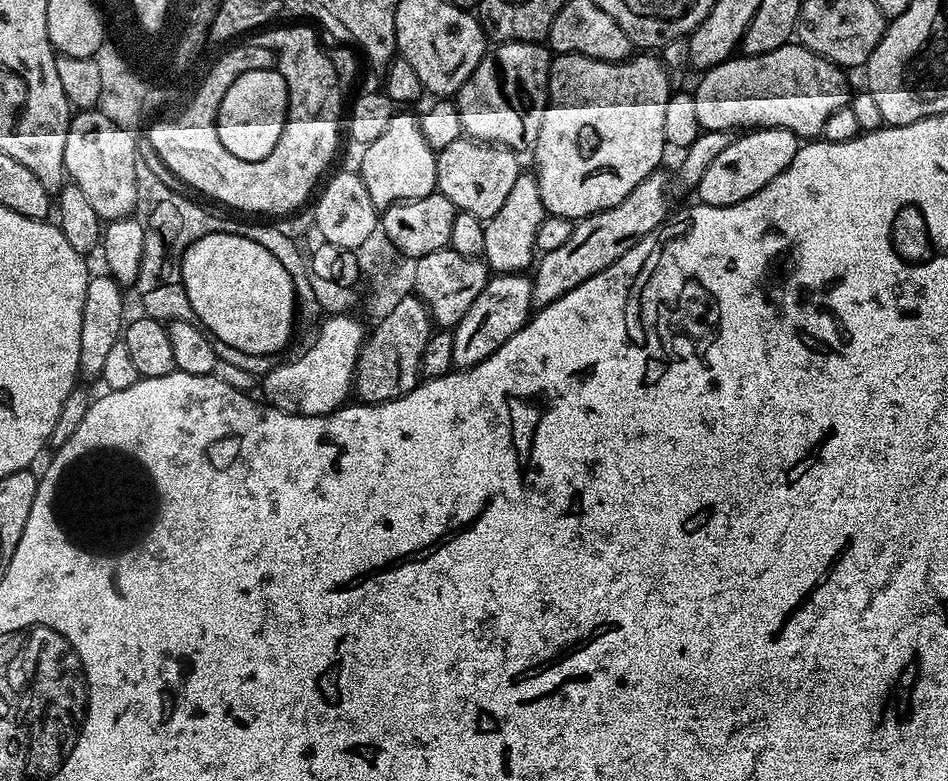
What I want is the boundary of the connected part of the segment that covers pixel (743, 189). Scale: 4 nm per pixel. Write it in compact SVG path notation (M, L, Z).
M758 128L737 135L736 140L730 142L730 146L726 146L726 150L722 150L714 162L710 162L706 174L702 174L694 189L695 199L710 206L734 206L758 194L758 190L778 178L778 174L782 174L782 170L794 162L794 154L798 154L801 143L801 137L785 128Z

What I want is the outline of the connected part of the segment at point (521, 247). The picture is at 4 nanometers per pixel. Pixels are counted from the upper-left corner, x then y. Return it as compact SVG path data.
M521 171L520 177L514 182L506 202L484 225L486 234L486 250L483 259L493 273L523 273L534 264L536 251L536 235L538 226L542 226L546 213L542 194L538 194L538 182L531 171Z

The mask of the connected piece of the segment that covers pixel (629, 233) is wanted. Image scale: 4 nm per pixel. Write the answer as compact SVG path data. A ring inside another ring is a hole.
M657 170L638 182L638 186L634 186L634 190L630 190L630 194L626 194L618 206L595 212L594 215L577 221L573 225L570 240L565 245L545 252L537 259L531 279L533 305L538 308L549 305L586 278L606 270L606 266L618 262L626 250L659 228L669 216L668 176L664 170Z

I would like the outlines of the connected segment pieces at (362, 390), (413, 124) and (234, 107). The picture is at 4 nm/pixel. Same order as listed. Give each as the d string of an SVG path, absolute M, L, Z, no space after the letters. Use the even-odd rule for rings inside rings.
M416 294L399 299L394 310L391 310L390 314L379 317L375 323L376 329L373 332L371 329L367 333L365 342L360 347L360 354L356 363L356 375L352 377L355 399L362 404L390 402L394 398L404 396L411 388L416 387L421 379L420 359L426 350L426 342L430 342L434 331L432 315L427 305Z
M400 110L397 111L390 118L390 126L386 126L386 130L382 132L381 137L376 139L374 142L370 142L363 149L364 152L360 156L360 168L358 167L358 174L362 178L362 182L366 186L366 194L370 194L370 202L374 202L374 206L377 210L383 210L385 208L389 208L392 204L403 204L406 200L417 200L418 198L426 198L431 194L431 192L437 191L436 187L436 152L432 150L430 145L427 144L426 138L423 137L422 130L420 129L419 119L414 115L411 116L411 111L408 110Z
M250 70L242 74L242 78L233 81L230 90L226 90L226 98L222 98L222 106L217 114L217 132L226 150L230 150L235 157L246 160L260 160L266 158L278 146L278 138L284 129L284 118L288 115L288 91L286 82L279 70Z

